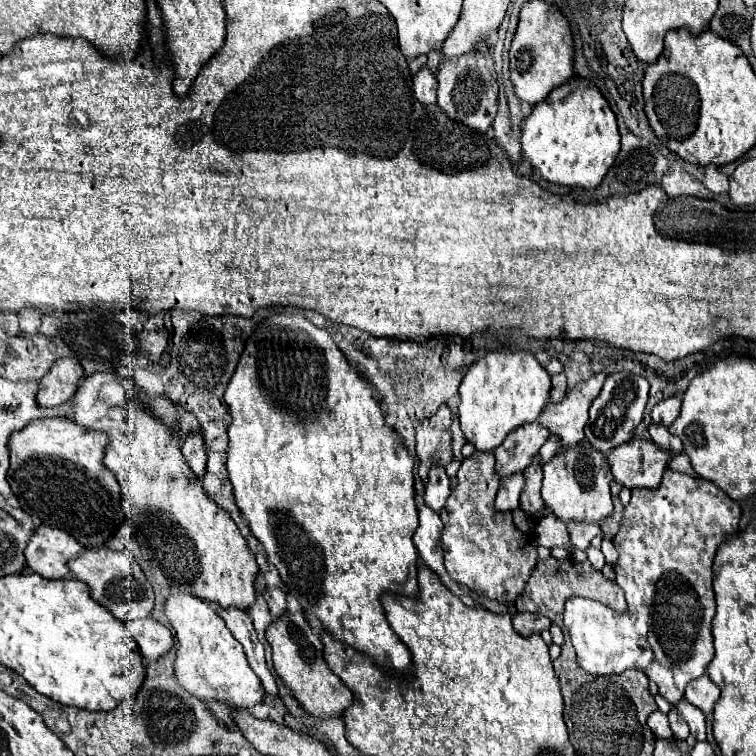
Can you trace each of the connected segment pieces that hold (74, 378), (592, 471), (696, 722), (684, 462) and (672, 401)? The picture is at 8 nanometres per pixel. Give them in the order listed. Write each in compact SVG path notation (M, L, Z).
M61 358L49 368L49 372L39 380L37 400L41 406L59 406L71 400L77 382L83 378L83 366L77 358Z
M587 438L579 442L573 448L561 450L555 454L547 464L543 464L543 500L551 508L553 514L557 514L563 522L569 522L573 518L577 520L589 520L601 524L601 518L611 514L611 494L609 494L609 482L613 480L611 468L605 462L605 454L595 450Z
M681 700L677 704L677 708L679 708L679 714L687 720L691 734L697 740L705 740L705 716L703 716L703 712L699 708L695 708L693 704L689 704L687 700Z
M685 454L673 456L673 460L669 462L669 470L679 470L679 472L687 472L691 476L697 476L695 470L693 470L693 466L691 466L691 460Z
M671 396L667 400L661 400L653 410L651 410L651 418L659 424L671 424L677 416L679 416L679 410L681 410L681 398L677 396Z

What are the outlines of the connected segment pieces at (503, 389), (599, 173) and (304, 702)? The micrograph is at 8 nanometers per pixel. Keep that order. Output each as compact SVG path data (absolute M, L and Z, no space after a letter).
M493 350L477 358L459 386L459 424L467 442L471 442L477 450L491 452L511 430L537 420L543 406L549 402L549 390L551 378L529 350Z
M571 78L559 88L555 88L543 102L535 104L531 114L525 118L525 124L521 128L523 138L523 156L529 158L535 170L541 172L541 176L549 182L563 184L563 186L583 186L583 188L597 188L615 162L615 156L619 154L619 130L617 130L617 118L613 110L609 108L609 102L599 92L599 88L587 80L587 78Z
M285 610L265 632L267 642L273 648L273 666L275 672L285 680L285 684L293 690L295 698L301 706L313 716L329 716L339 714L351 704L351 692L345 688L339 676L335 676L325 658L323 658L323 642L317 634L313 634L309 622L301 612Z

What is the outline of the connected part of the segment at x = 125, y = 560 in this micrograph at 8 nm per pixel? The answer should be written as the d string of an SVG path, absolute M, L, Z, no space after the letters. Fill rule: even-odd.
M107 548L85 550L79 558L69 560L71 574L91 588L93 600L105 606L121 622L147 618L153 610L153 588L139 564L127 552L113 552Z

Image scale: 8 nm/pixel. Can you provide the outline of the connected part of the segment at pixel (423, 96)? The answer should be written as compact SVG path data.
M423 66L413 76L413 90L415 90L415 96L421 104L435 104L437 102L437 78L427 66Z

